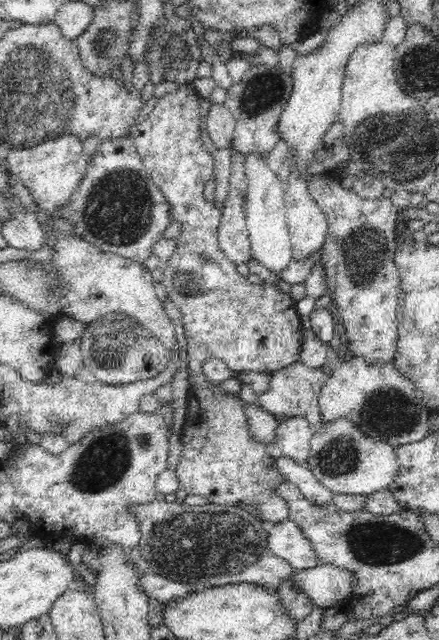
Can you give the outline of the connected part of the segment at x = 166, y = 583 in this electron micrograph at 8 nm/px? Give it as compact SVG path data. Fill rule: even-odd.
M152 572L144 573L140 576L139 584L142 591L150 598L156 601L168 602L174 598L184 597L188 592L196 590L195 585L182 583L181 581L172 581L167 577Z

